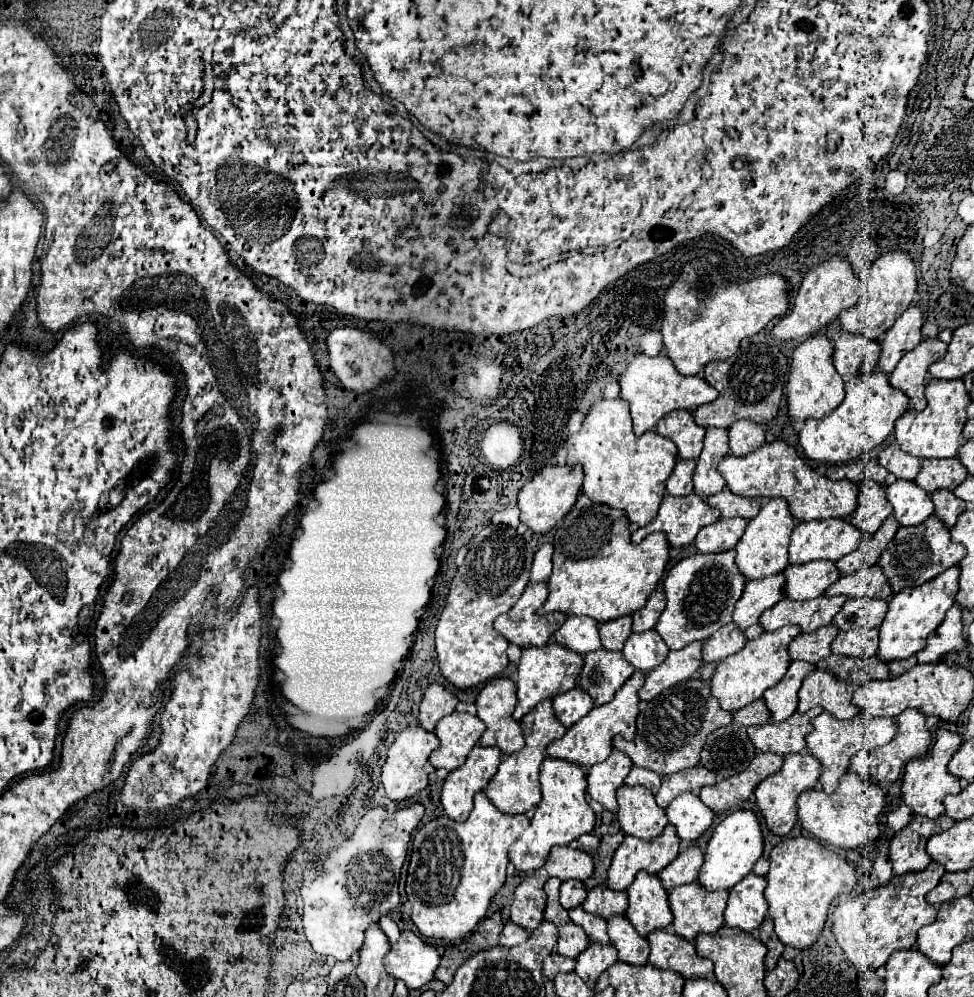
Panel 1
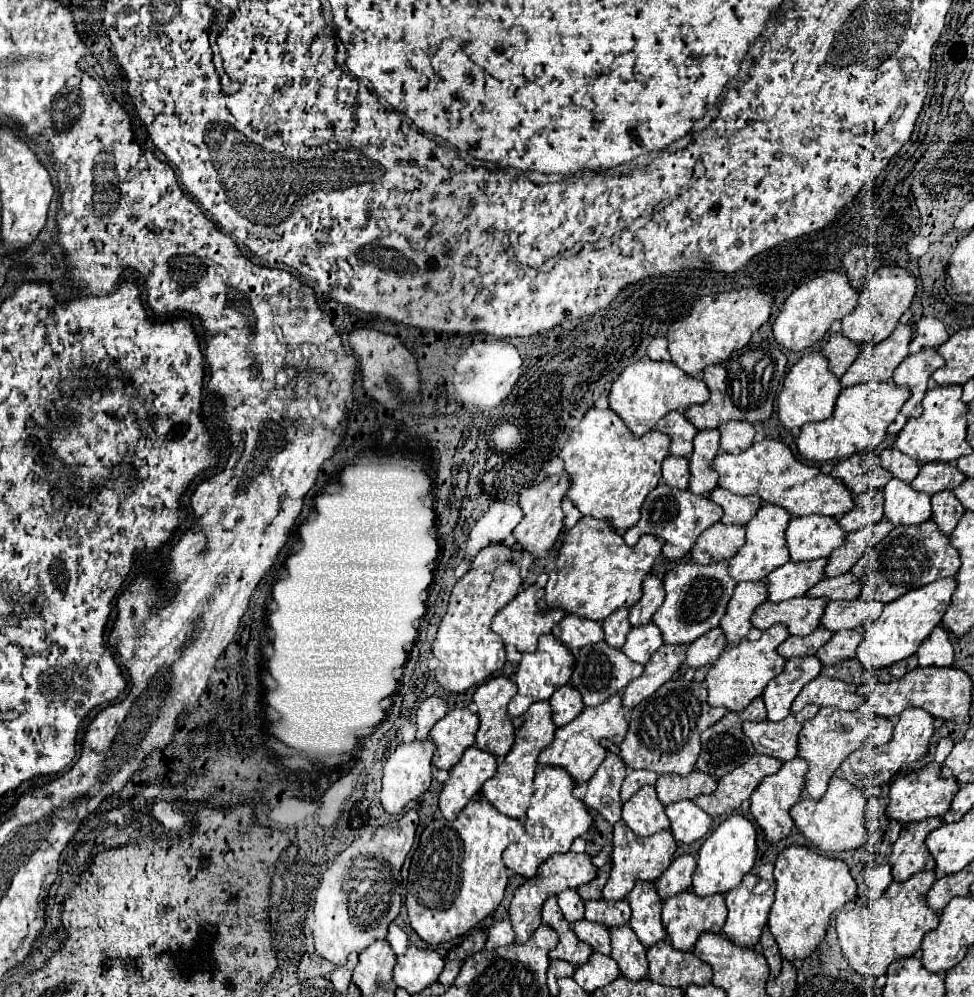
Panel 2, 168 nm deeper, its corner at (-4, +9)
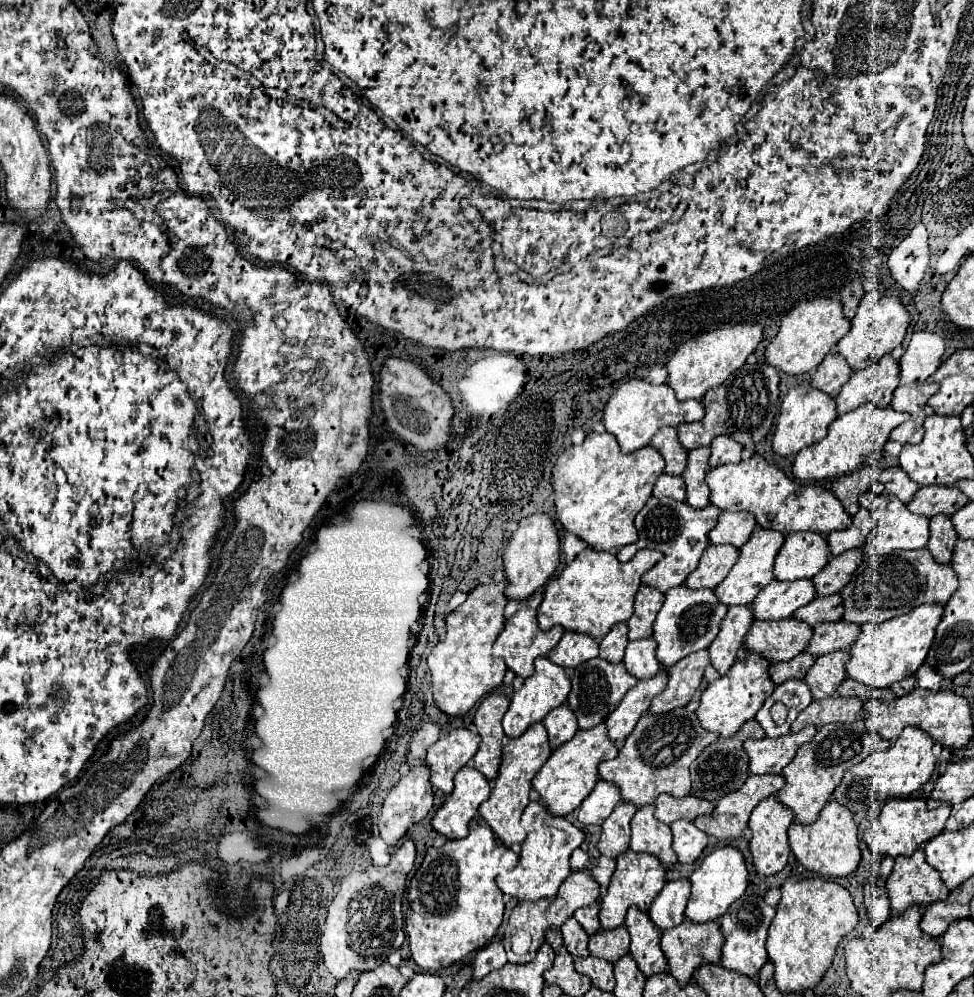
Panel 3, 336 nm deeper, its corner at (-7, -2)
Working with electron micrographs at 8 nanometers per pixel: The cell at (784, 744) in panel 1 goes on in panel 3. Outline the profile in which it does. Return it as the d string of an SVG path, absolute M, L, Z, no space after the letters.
M805 726L797 734L785 734L781 738L763 738L763 740L747 740L743 750L749 756L749 770L753 774L781 774L781 770L793 760L797 748L801 744L811 742L815 736L815 726Z

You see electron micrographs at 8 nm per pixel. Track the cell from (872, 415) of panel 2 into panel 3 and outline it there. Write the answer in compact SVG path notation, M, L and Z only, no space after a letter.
M873 404L859 406L857 410L835 418L829 426L829 434L821 442L803 448L795 456L793 476L799 480L813 482L813 480L825 480L825 478L849 474L849 472L857 470L869 456L879 458L891 430L897 428L899 424L903 424L905 420L909 420L909 414L897 412L891 406L887 406L887 408L877 408Z

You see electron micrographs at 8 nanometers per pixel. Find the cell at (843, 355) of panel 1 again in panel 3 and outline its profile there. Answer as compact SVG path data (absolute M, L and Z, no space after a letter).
M827 354L825 360L819 364L817 372L811 376L809 386L829 394L835 398L841 390L841 386L851 378L851 368L847 366L845 358L841 354Z

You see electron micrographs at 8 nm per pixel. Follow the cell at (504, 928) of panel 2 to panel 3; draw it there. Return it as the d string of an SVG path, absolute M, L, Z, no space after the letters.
M489 942L485 948L481 948L475 954L473 960L473 980L481 980L491 970L497 970L507 964L507 956L501 942Z

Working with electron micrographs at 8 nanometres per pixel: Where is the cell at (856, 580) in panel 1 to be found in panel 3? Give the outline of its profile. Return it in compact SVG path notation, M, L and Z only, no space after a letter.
M839 594L827 596L827 598L813 598L809 604L805 604L803 608L799 608L793 618L801 620L809 626L815 626L819 622L835 622L839 620L843 614L843 600L839 598Z

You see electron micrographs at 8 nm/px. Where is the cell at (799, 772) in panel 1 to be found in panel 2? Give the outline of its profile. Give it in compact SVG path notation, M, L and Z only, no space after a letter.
M796 757L792 761L786 761L778 773L764 777L762 783L756 787L756 791L752 793L750 811L756 819L756 823L764 829L764 835L770 843L784 839L792 831L794 821L790 817L790 807L794 803L798 803L800 797L802 797L802 791L806 787L806 783L804 783L806 773L808 773L808 761L804 761L802 757Z

